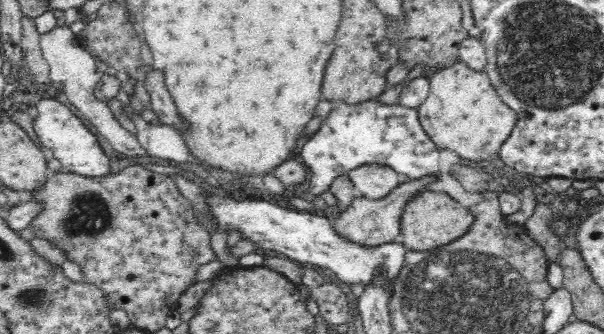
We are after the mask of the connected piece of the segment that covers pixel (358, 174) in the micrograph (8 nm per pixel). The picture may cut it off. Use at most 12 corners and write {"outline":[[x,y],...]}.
{"outline":[[376,162],[346,178],[357,195],[386,196],[400,182],[396,170]]}

